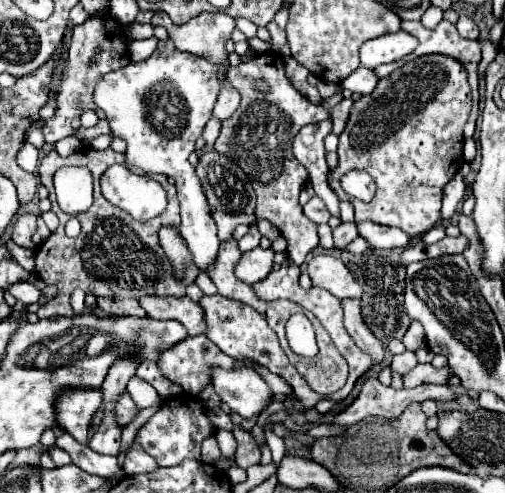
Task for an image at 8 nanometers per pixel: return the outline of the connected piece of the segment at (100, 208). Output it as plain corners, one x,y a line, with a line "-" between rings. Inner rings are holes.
80,149
74,155
62,159
52,151
42,157
38,173
40,173
40,183
50,191
50,201
52,201
52,211
58,215
60,225
58,229
36,247
36,275
46,283
54,285
58,289
56,297
50,299
44,307
38,309
40,319
56,317
56,315
72,315
70,307
70,295
74,289
82,289
84,293
92,293
94,297
106,297
106,299
124,299
124,297
144,297
144,295
172,295
172,297
184,297
186,285
190,285
196,275
198,267
190,265
184,279
176,281
172,273
172,265
168,263
162,247
158,245
158,229
162,225
178,225
178,215
180,215
180,205
178,205
178,195
176,187
168,183
166,179
160,179
160,185
168,191
168,207
162,215
138,223
126,215
126,211
118,211
108,199
102,199
98,179
102,177
102,171
106,167
124,163
124,155
116,153
114,149
106,151
96,151
96,149
-
64,165
86,165
94,173
94,205
86,213
78,213
78,221
82,223
82,233
74,239
64,235
64,225
66,225
66,213
58,207
54,187
52,187
52,175
54,169
64,167

